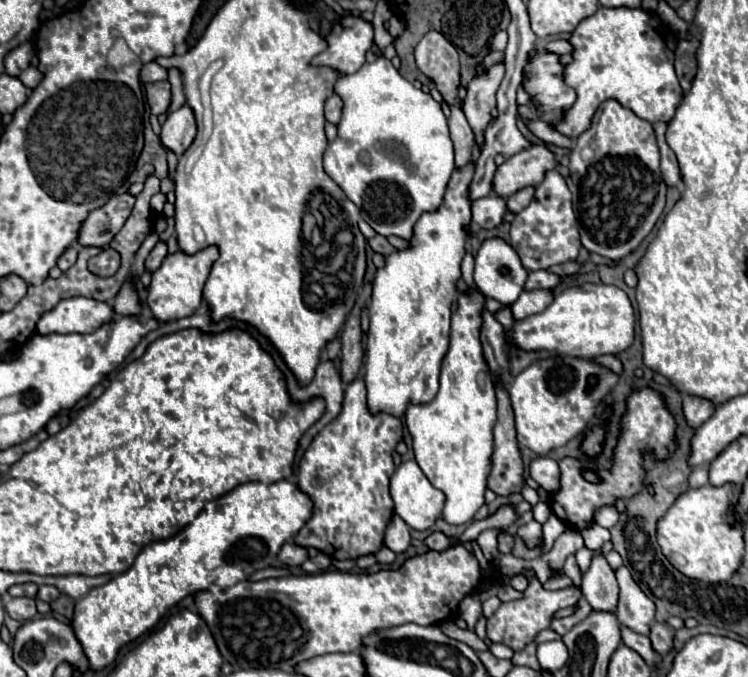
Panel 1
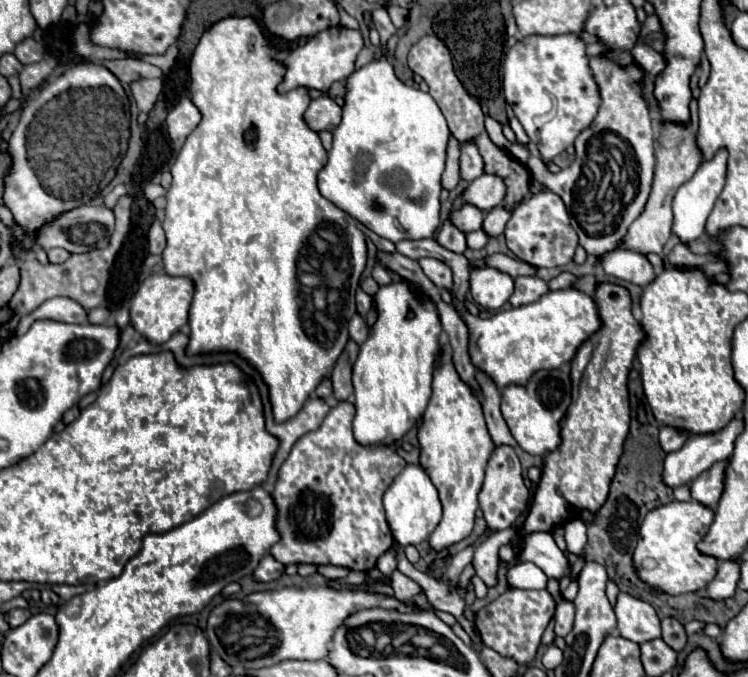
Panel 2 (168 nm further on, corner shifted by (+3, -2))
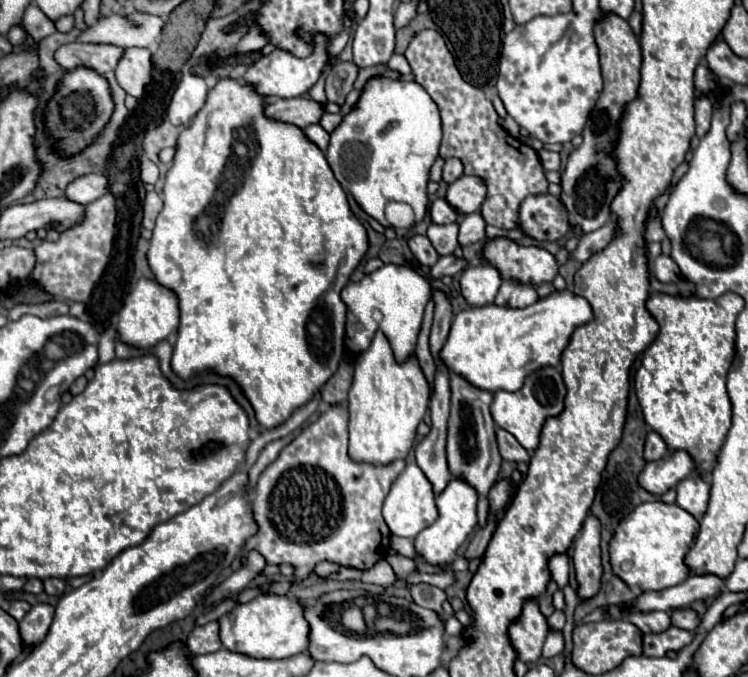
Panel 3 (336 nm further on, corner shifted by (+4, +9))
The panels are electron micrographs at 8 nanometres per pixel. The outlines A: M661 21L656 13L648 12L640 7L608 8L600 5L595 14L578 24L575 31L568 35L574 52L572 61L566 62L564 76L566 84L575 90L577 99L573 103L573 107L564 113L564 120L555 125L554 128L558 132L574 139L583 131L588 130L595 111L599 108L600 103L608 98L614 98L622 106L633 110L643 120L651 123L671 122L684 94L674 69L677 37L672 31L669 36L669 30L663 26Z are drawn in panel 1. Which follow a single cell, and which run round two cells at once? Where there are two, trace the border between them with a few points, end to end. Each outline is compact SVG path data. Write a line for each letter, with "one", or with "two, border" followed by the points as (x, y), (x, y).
A: one

